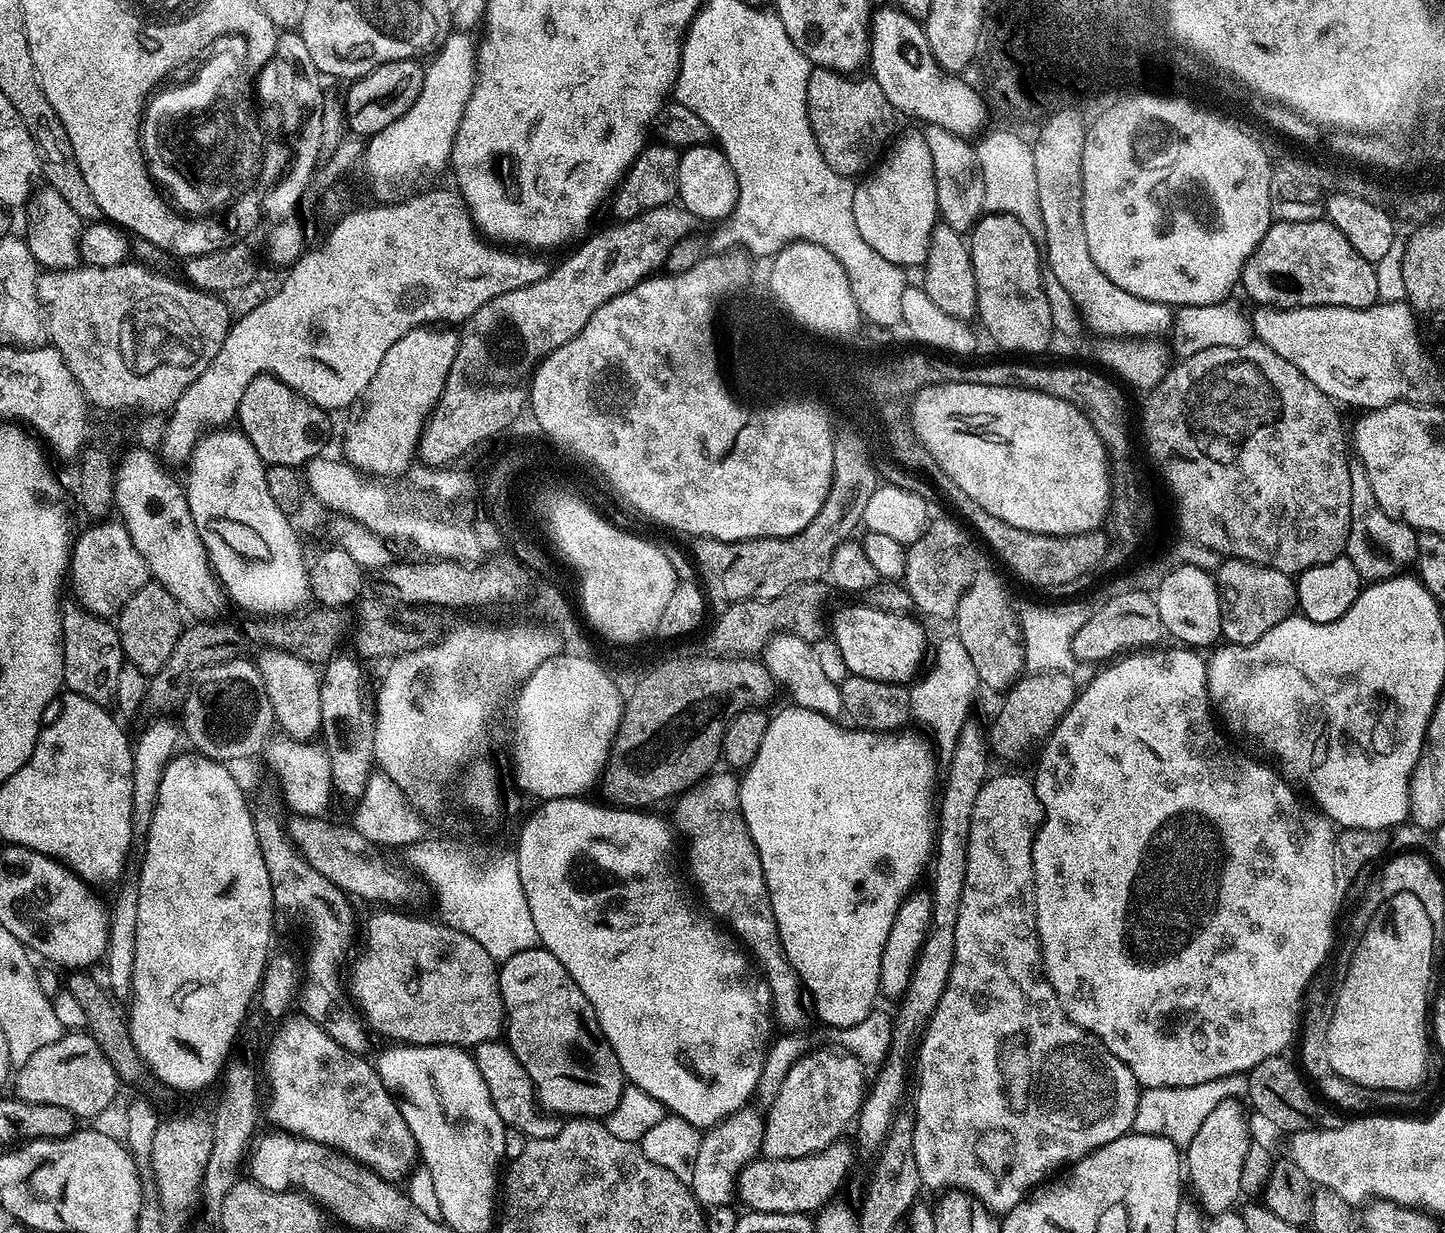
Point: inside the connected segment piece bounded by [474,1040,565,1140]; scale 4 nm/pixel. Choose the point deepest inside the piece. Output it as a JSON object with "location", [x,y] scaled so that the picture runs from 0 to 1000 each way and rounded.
{"location":[356,889]}

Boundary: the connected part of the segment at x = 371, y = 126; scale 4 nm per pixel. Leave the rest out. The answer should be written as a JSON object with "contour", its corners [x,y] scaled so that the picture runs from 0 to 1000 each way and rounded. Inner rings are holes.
{"contour":[[[290,48],[273,49],[266,50],[252,62],[248,62],[240,69],[241,78],[237,79],[238,94],[240,97],[240,106],[246,110],[257,112],[261,110],[267,102],[270,102],[278,92],[287,86],[292,73],[294,53]]]}

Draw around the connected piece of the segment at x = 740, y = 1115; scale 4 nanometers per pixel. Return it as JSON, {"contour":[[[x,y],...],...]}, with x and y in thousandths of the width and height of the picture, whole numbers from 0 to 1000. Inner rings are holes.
{"contour":[[[514,897],[507,901],[484,922],[483,940],[480,942],[480,955],[478,963],[486,978],[507,976],[511,967],[512,951],[520,941],[527,937],[529,906],[522,898],[519,898]]]}

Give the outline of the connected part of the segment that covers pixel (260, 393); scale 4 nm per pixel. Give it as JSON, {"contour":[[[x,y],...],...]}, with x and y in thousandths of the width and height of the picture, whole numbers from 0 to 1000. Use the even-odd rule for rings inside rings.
{"contour":[[[183,303],[176,306],[173,313],[170,313],[170,320],[167,320],[163,340],[166,341],[165,350],[169,351],[169,354],[174,358],[176,365],[179,365],[183,377],[192,376],[205,380],[212,376],[214,373],[225,366],[224,359],[227,357],[227,337],[228,335],[225,332],[212,324],[210,320],[205,318],[198,310],[193,308],[192,305]]]}

